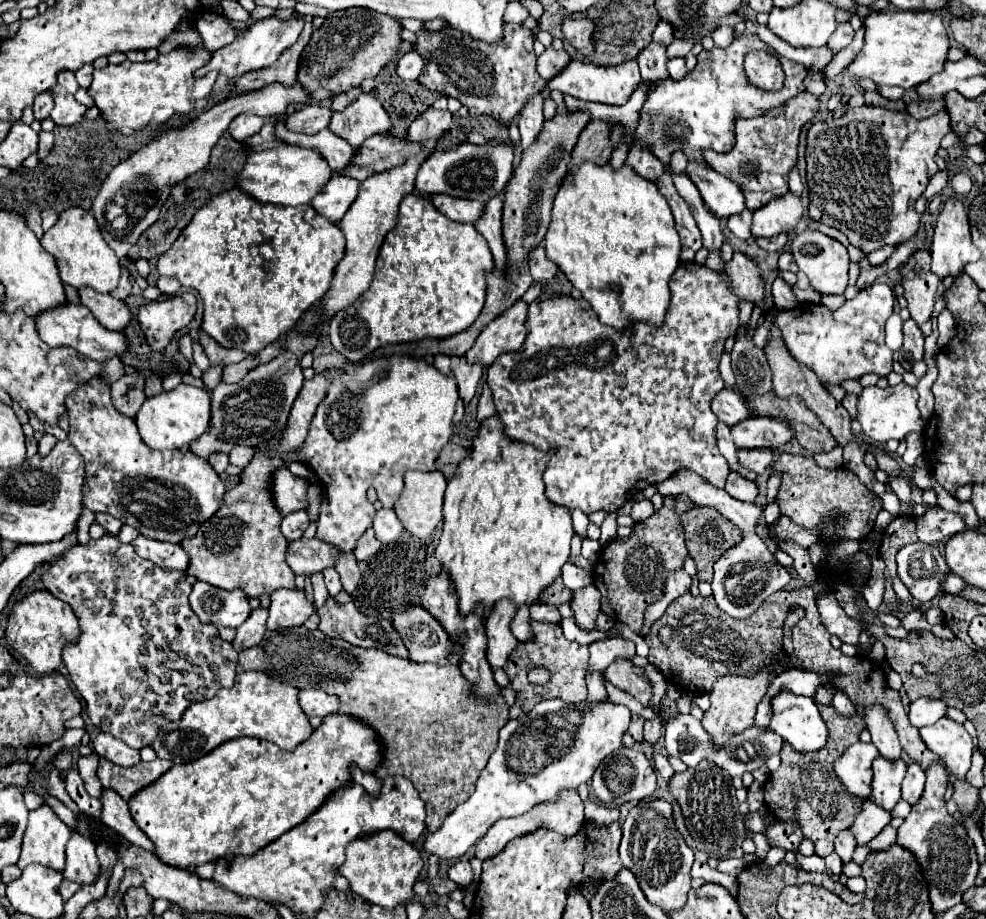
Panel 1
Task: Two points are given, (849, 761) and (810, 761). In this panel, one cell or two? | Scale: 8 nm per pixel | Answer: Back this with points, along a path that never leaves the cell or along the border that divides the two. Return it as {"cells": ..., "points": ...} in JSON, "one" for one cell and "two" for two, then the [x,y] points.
{"cells":"two","points":[[859,741],[848,746],[844,753],[833,761],[832,766],[837,781],[840,781],[841,785],[845,786],[845,791],[853,797],[865,799]]}

